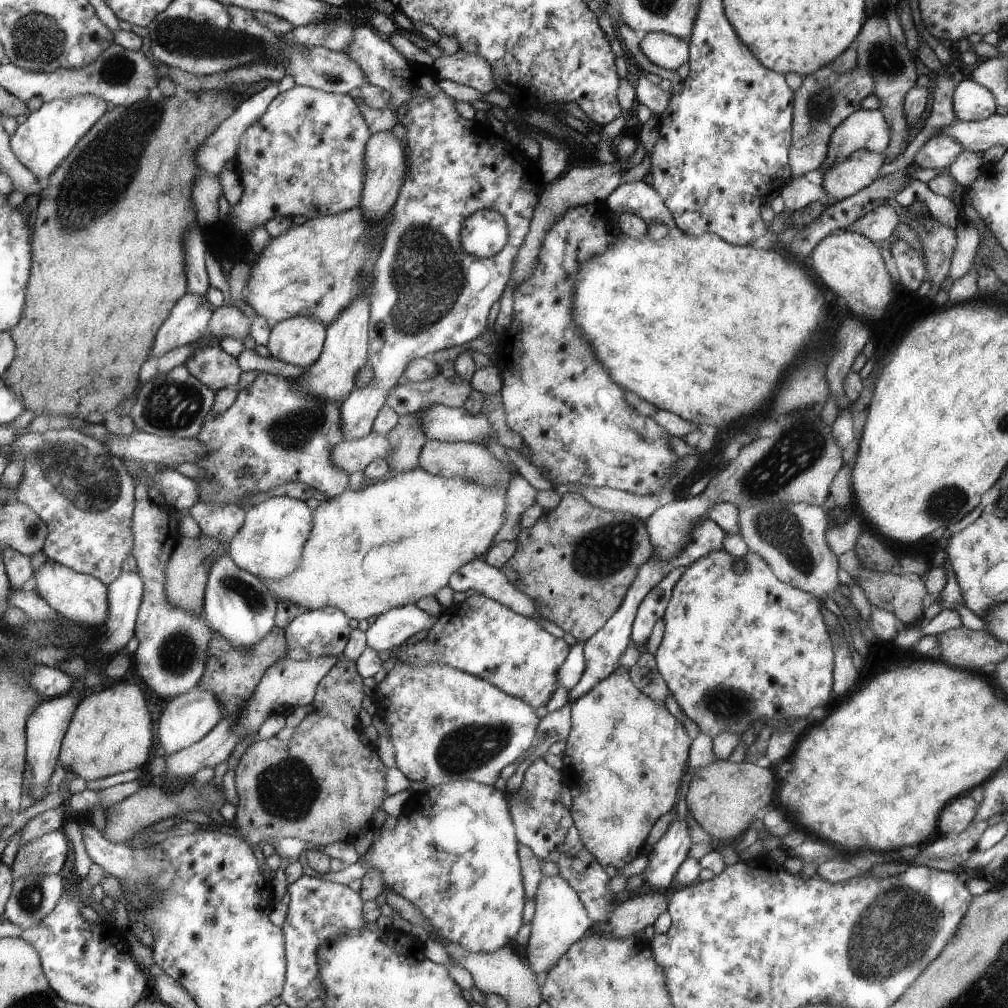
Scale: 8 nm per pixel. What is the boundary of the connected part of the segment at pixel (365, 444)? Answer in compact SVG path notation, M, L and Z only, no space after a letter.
M370 432L368 436L355 440L343 440L332 448L332 464L350 475L364 471L366 466L376 458L387 459L392 452L392 444L386 440L386 434Z

